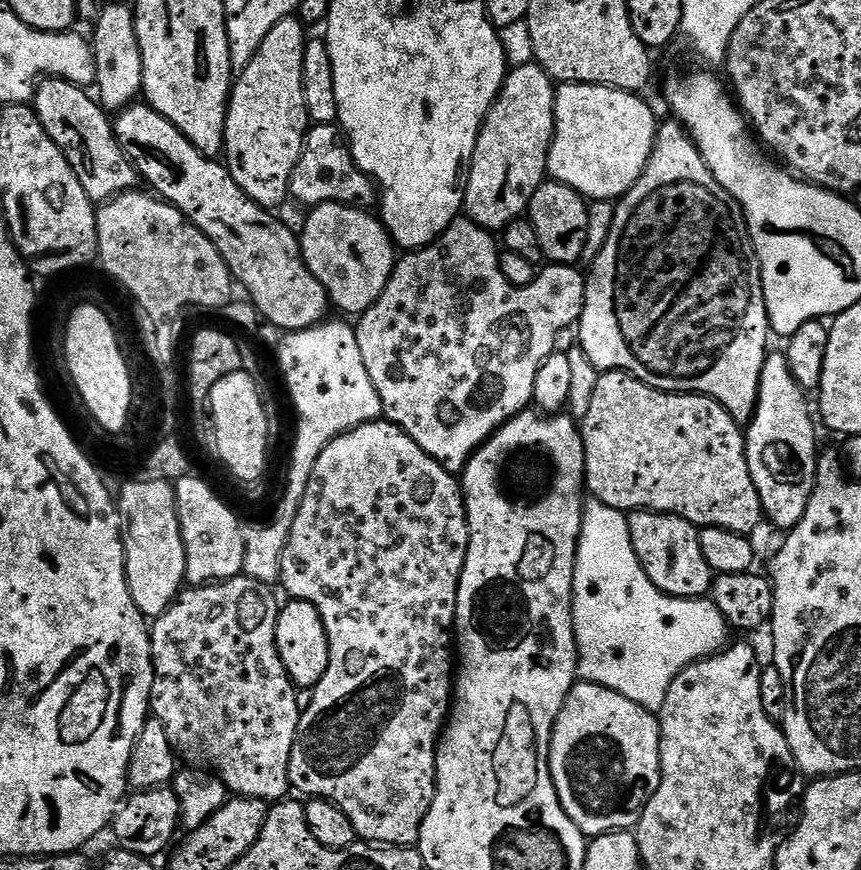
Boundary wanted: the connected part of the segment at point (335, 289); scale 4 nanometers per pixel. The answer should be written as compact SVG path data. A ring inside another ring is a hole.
M318 204L311 209L308 221L304 224L304 233L299 233L300 253L304 255L306 266L318 282L328 292L328 299L344 312L349 312L353 318L359 317L386 290L388 279L392 276L398 259L398 249L388 235L388 229L371 211L353 208L351 204Z

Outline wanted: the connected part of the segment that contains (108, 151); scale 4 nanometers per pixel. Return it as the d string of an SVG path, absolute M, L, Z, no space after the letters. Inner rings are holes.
M44 78L36 86L34 107L46 134L54 138L54 146L64 152L66 162L70 162L74 174L78 174L82 190L86 190L92 203L99 206L124 192L133 191L141 183L141 179L135 166L118 146L109 113L84 92L87 91L79 84Z

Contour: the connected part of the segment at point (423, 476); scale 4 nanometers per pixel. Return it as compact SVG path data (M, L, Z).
M381 418L379 420L372 420L368 424L358 426L349 432L343 432L341 436L335 436L326 446L326 450L322 450L322 454L318 454L318 462L314 462L314 470L310 474L310 482L306 482L306 494L302 494L302 502L298 506L298 514L294 518L294 526L290 526L290 534L286 538L286 550L282 550L282 570L280 571L280 584L282 588L285 588L285 590L289 592L287 595L291 597L291 599L305 600L314 605L322 618L324 629L326 630L326 638L328 639L328 669L324 677L316 683L316 687L311 689L312 701L310 702L310 706L303 709L300 713L300 725L296 731L296 741L294 742L292 753L290 754L288 783L295 791L297 788L297 790L301 792L301 794L299 793L301 797L329 800L331 804L336 804L346 814L346 818L350 818L357 837L359 837L361 841L371 842L376 846L415 845L420 839L420 827L422 826L422 822L434 802L434 794L436 793L436 749L440 743L440 737L448 719L448 713L454 695L454 629L456 626L456 603L458 602L460 575L464 569L466 554L468 553L468 537L468 515L466 514L466 506L464 505L464 489L461 481L457 479L453 473L447 472L437 460L430 458L430 454L426 454L426 450L422 450L422 446L418 446L418 442L414 442L414 438L410 438L410 434L406 434L396 424L391 424L388 420Z

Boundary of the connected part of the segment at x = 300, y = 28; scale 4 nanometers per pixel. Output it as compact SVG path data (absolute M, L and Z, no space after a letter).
M295 15L278 22L262 38L254 58L239 69L228 97L223 159L240 189L269 210L289 199L292 175L304 155L304 138L310 127L302 86L302 58L310 36L304 31L304 21Z

